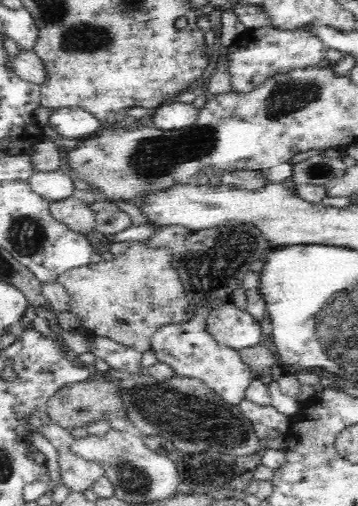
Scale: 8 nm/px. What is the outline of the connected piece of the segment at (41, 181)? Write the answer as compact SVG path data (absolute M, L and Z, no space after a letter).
M35 170L27 181L34 194L50 203L72 197L76 189L71 177L64 170L56 172Z

